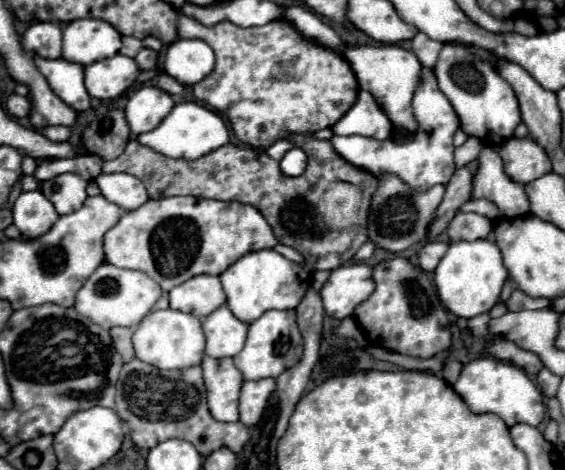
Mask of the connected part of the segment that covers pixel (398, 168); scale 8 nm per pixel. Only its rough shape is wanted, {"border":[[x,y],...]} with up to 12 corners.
{"border":[[422,68],[412,98],[418,130],[332,136],[334,150],[374,176],[394,174],[416,192],[456,170],[458,114]]}

